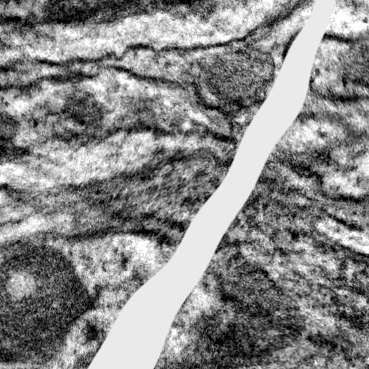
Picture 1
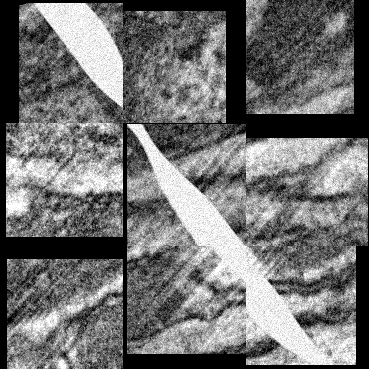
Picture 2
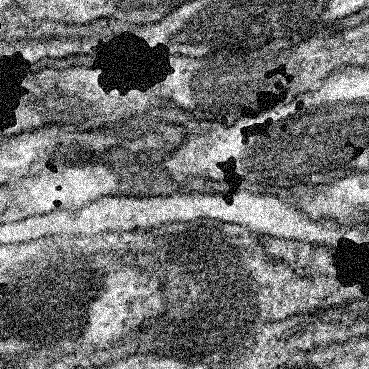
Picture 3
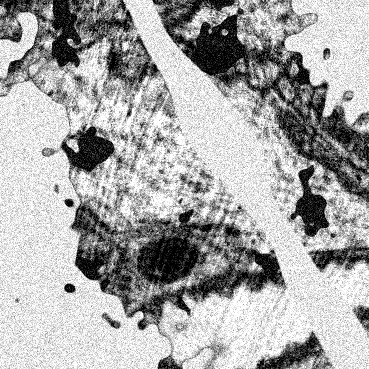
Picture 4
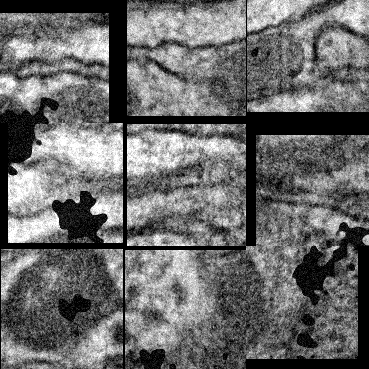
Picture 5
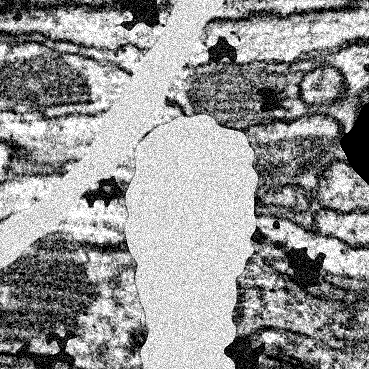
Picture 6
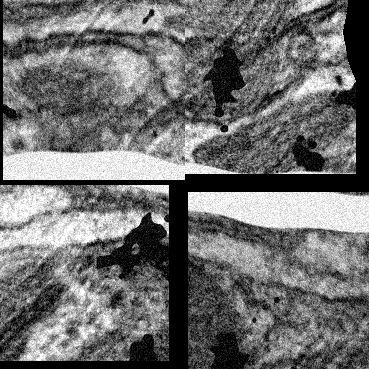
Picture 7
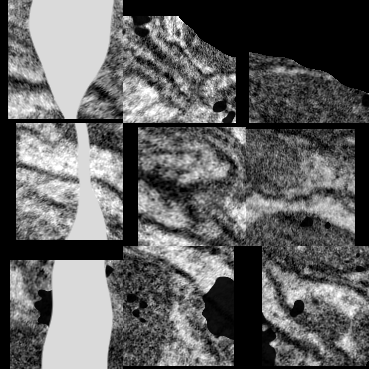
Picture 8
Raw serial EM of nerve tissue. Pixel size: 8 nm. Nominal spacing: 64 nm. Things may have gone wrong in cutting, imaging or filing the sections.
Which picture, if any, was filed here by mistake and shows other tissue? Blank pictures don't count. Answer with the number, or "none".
4

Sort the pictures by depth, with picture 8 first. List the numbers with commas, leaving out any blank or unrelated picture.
8, 3, 7, 2, 6, 5, 1

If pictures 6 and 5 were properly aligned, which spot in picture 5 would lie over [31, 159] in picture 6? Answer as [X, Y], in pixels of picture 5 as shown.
[87, 175]

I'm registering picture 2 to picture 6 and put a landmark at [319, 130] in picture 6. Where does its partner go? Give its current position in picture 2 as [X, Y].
[32, 318]

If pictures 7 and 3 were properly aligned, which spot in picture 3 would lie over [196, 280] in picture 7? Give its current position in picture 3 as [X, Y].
[216, 241]

